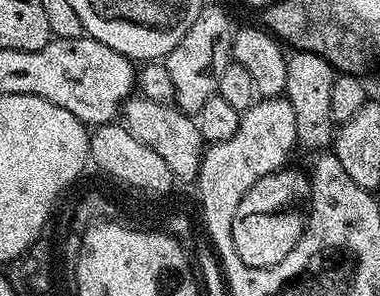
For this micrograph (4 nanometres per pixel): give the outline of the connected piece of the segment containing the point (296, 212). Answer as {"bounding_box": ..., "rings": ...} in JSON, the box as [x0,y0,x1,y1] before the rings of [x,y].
{"bounding_box":[231,168,311,268],"rings":[[[286,168],[263,176],[251,184],[247,196],[235,208],[231,240],[239,260],[251,268],[271,268],[299,244],[305,231],[307,203],[311,182],[301,170]]]}

